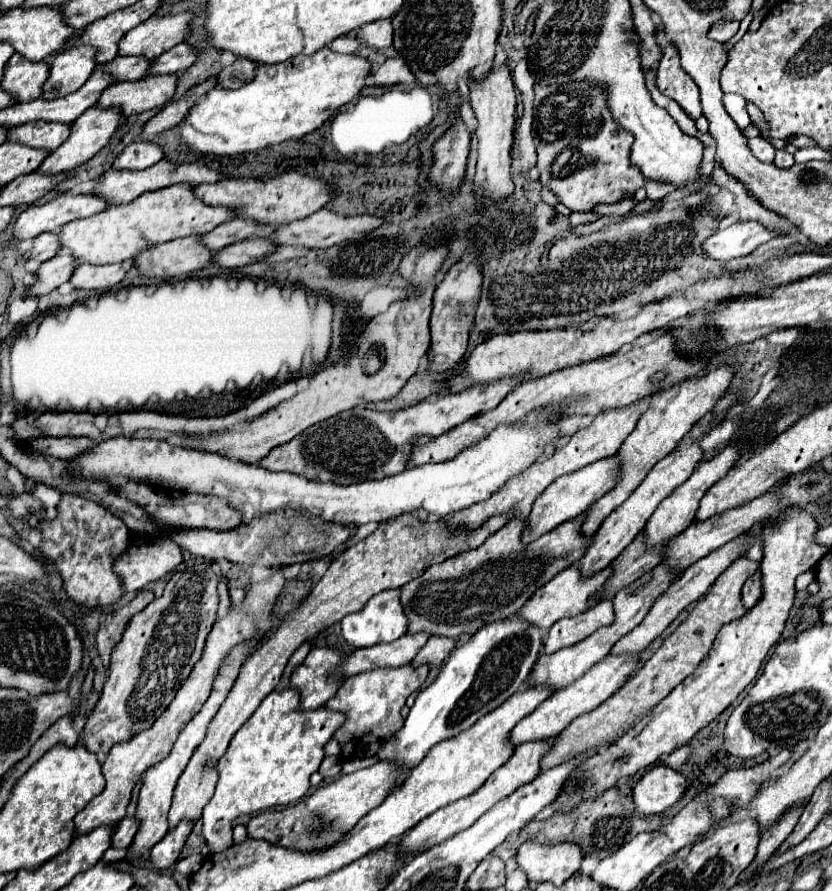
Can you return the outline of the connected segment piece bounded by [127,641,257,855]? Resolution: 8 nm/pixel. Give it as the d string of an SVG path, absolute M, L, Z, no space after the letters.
M249 641L249 645L239 645L237 649L233 649L233 653L225 659L225 663L223 663L223 667L221 667L221 673L217 675L217 679L215 679L215 683L213 683L211 697L207 699L207 703L203 705L203 709L201 709L201 711L185 725L185 729L179 733L179 737L177 737L177 741L175 741L169 757L163 759L163 761L159 761L157 765L153 765L153 767L143 775L143 787L141 787L139 803L137 803L137 809L135 809L135 819L139 821L139 831L137 831L135 839L133 839L133 843L129 845L127 855L145 855L145 853L151 851L153 845L157 845L157 843L165 837L165 833L169 831L169 829L167 829L167 811L169 811L169 805L171 805L171 797L173 797L173 789L175 789L175 785L177 785L177 779L179 779L179 775L185 771L185 767L187 767L193 751L195 751L195 749L199 747L199 743L203 741L203 737L205 737L205 733L207 733L207 727L209 727L209 721L215 717L217 709L219 709L221 703L225 701L225 697L227 697L227 693L231 691L233 681L235 681L235 677L237 677L237 673L239 673L241 663L247 659L247 655L249 655L251 651L255 651L255 645L257 645L257 641Z

